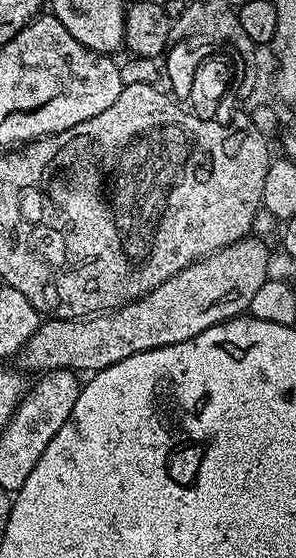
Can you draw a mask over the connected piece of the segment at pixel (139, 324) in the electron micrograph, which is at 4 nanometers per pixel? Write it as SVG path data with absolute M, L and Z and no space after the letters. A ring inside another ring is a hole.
M248 238L233 242L228 248L217 250L203 260L185 266L173 278L161 282L149 294L145 294L132 304L126 304L114 309L110 314L96 314L77 320L57 320L47 318L40 323L39 328L25 342L19 351L17 364L24 373L42 374L44 372L57 372L60 370L74 370L76 373L94 374L121 362L121 358L129 358L133 354L141 354L145 350L153 350L161 346L173 346L177 342L185 342L205 330L227 320L234 320L250 309L257 290L268 280L267 267L271 264L271 252L268 241L258 238Z

